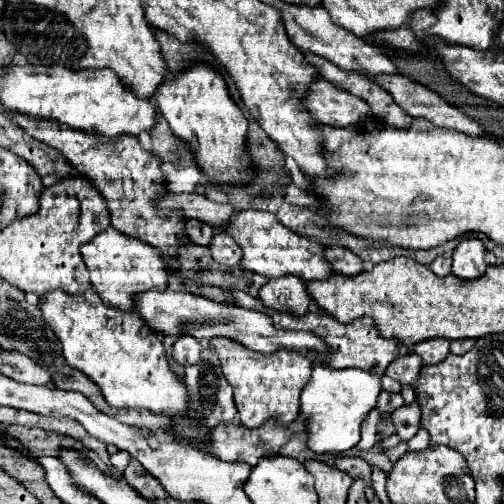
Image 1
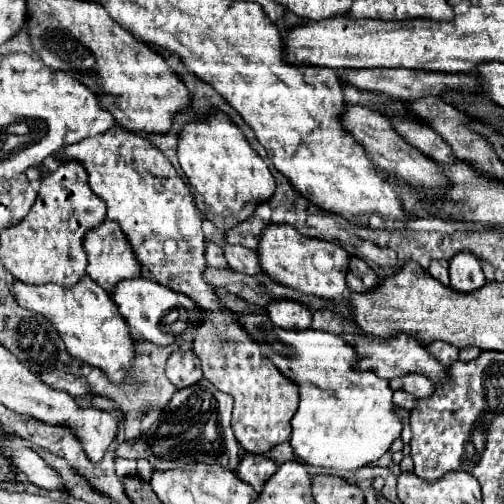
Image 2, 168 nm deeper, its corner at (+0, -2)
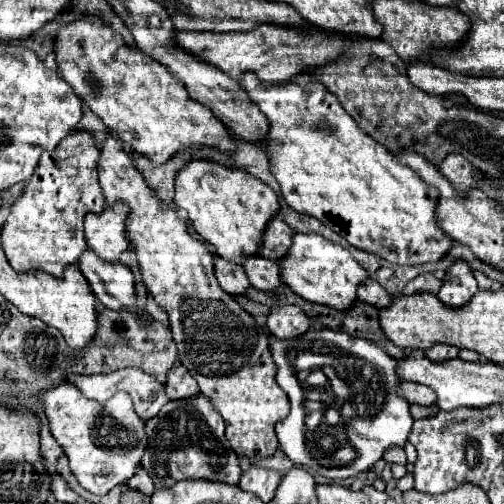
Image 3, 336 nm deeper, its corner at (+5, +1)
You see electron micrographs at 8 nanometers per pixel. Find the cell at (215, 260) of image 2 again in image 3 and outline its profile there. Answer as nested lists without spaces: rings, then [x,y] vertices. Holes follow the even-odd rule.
[[[213,254],[213,260],[215,260],[215,276],[225,292],[243,294],[249,288],[249,280],[241,266],[223,260],[219,254]]]

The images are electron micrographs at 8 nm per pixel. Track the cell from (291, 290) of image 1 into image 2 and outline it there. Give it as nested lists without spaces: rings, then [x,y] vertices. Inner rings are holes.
[[[270,303],[268,317],[276,327],[282,329],[308,329],[312,323],[312,311],[308,307],[300,307],[300,303]]]

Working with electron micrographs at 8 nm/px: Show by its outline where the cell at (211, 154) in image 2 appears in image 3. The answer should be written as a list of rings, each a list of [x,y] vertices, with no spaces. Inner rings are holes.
[[[189,160],[175,176],[175,206],[187,212],[193,228],[229,262],[243,264],[245,256],[259,254],[261,234],[279,210],[277,194],[245,168],[227,168],[215,160]]]

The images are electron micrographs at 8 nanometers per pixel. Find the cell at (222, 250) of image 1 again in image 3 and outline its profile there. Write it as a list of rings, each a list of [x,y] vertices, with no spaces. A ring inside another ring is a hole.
[[[253,256],[251,260],[243,262],[243,270],[251,282],[251,286],[259,290],[275,290],[281,284],[279,266],[263,256]]]

